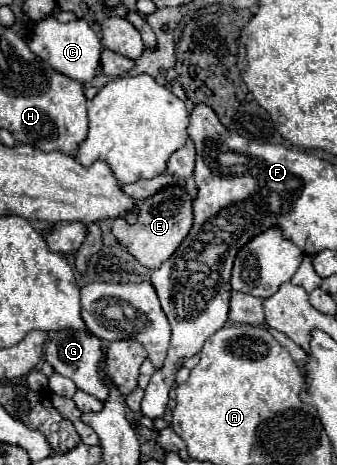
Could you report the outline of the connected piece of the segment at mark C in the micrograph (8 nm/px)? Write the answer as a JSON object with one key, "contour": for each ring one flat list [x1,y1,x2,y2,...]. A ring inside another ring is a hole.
{"contour":[[45,17,31,25,31,31,23,35,23,41,27,47,41,57,45,63,49,63,55,71,79,81,87,83,93,79,93,75,99,71,99,57,101,57,101,41,91,31,89,23,85,19,75,19,71,23,61,23,55,17]]}

